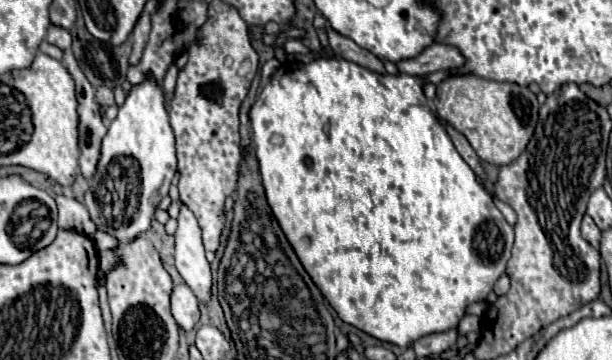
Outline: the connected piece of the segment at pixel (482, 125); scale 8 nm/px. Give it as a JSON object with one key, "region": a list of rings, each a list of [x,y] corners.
{"region":[[[451,76],[437,86],[433,100],[439,118],[457,128],[473,146],[477,156],[489,164],[505,166],[513,162],[527,146],[537,124],[539,102],[527,86],[513,82],[495,82],[481,76]]]}

